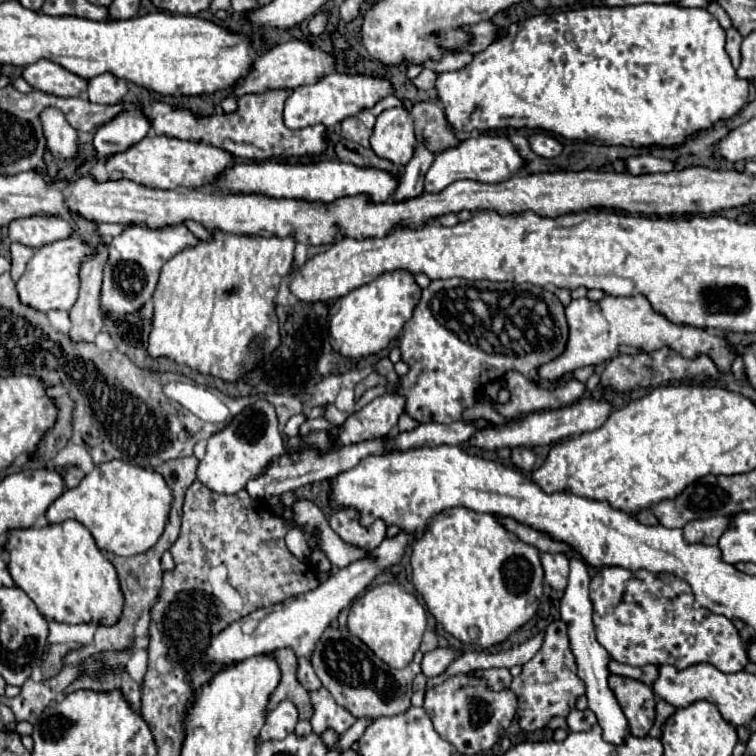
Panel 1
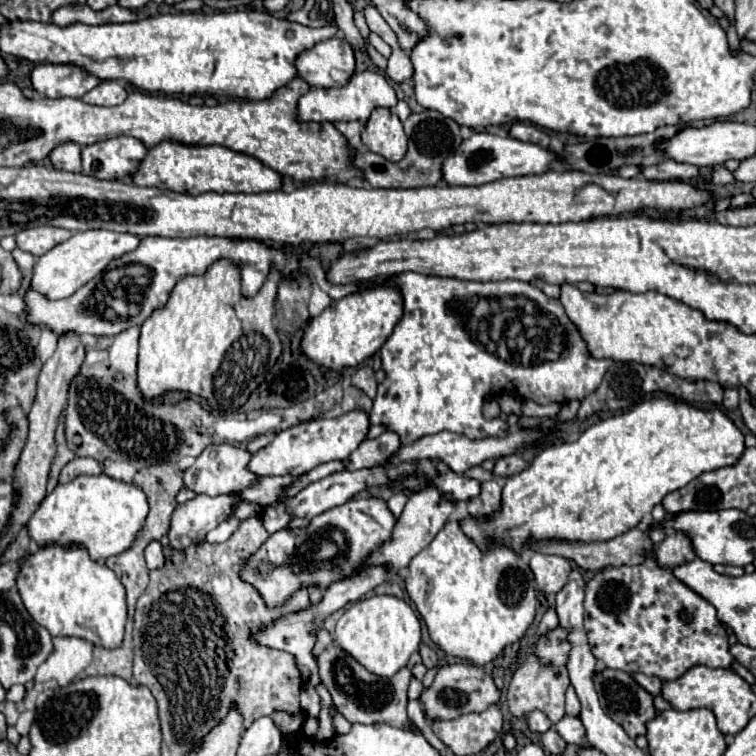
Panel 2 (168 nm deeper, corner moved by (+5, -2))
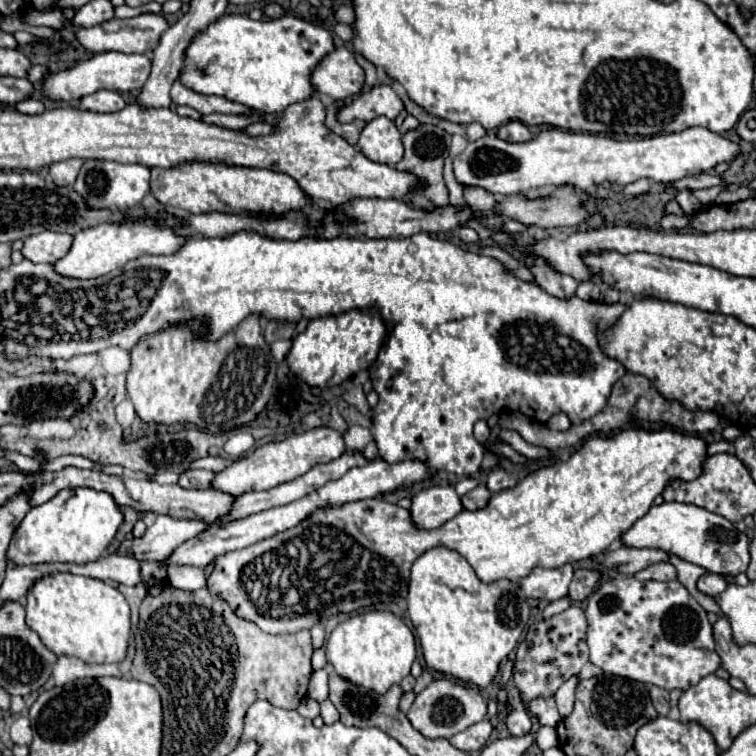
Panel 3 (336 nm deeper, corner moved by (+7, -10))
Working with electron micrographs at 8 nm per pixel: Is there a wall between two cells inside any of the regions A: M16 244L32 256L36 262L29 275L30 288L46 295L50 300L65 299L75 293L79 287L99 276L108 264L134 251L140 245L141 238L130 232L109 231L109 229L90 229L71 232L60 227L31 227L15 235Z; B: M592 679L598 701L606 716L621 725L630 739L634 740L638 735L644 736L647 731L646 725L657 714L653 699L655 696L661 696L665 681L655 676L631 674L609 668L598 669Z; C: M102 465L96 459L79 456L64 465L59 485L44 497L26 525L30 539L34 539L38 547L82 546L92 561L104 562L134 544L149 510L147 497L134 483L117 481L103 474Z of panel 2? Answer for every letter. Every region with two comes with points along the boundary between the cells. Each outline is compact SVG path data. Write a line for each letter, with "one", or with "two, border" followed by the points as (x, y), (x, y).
A: two, border (73, 232), (67, 239), (59, 242), (36, 259)
B: two, border (633, 674), (633, 678), (654, 696)
C: two, border (102, 474), (80, 474), (68, 482), (59, 484)

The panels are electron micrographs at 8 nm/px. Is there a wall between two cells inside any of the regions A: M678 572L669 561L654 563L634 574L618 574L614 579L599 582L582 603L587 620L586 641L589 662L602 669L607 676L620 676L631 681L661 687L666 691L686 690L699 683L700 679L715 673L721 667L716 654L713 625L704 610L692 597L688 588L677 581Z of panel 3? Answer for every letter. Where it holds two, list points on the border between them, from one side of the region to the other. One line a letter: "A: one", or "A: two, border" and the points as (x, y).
A: two, border (633, 576), (642, 580), (676, 580)

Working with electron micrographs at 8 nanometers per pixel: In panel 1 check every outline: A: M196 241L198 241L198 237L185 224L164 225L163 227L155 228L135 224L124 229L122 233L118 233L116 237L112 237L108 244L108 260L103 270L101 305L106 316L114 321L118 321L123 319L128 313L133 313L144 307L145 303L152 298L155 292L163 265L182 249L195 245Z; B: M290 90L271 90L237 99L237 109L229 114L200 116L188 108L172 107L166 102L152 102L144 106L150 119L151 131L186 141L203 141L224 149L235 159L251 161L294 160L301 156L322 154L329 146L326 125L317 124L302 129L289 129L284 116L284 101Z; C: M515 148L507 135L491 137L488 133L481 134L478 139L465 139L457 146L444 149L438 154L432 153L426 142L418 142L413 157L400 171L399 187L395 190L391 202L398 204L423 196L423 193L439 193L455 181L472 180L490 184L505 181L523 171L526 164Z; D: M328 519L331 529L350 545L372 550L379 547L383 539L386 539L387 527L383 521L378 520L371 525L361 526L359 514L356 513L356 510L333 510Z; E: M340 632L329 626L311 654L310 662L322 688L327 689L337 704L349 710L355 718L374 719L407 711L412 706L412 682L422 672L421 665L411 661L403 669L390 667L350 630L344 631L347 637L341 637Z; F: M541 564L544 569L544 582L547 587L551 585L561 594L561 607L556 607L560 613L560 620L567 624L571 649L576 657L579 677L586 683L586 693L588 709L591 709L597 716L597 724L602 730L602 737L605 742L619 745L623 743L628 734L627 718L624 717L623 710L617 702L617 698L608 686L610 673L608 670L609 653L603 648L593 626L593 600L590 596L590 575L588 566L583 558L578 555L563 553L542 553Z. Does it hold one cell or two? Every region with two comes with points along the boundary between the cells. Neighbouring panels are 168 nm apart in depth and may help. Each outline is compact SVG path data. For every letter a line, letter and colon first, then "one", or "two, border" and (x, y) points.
A: one
B: one
C: two, border (436, 154), (424, 174), (424, 192)
D: one
E: one
F: two, border (570, 557), (567, 583), (560, 593)

